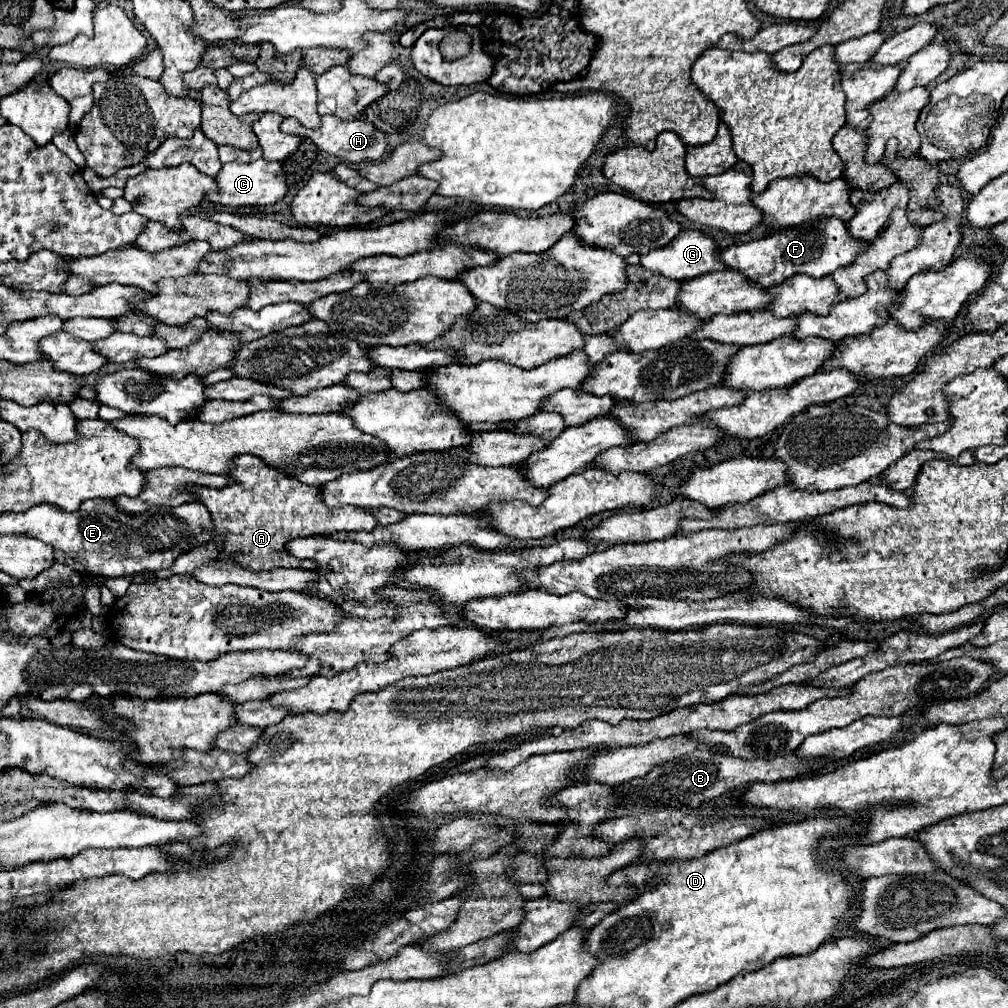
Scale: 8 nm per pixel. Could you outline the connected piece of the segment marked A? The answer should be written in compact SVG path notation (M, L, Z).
M240 455L234 459L236 469L228 473L236 479L236 485L224 489L208 487L188 487L196 493L200 501L208 507L214 521L214 535L224 537L224 559L232 559L248 569L273 569L275 567L300 567L316 569L316 563L310 559L296 559L288 553L288 541L296 537L310 535L328 535L338 531L360 531L374 529L378 525L376 517L360 507L328 507L322 501L322 487L300 483L298 479L266 465L256 455Z

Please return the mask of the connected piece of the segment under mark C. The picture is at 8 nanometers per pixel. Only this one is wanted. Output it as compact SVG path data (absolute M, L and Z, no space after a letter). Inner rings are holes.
M258 159L254 163L226 163L222 165L220 173L216 175L218 183L218 193L210 193L208 199L226 207L242 207L242 205L254 205L254 207L264 207L264 205L274 205L284 195L288 193L288 183L286 183L286 173L282 169L282 163L278 161L266 161Z

